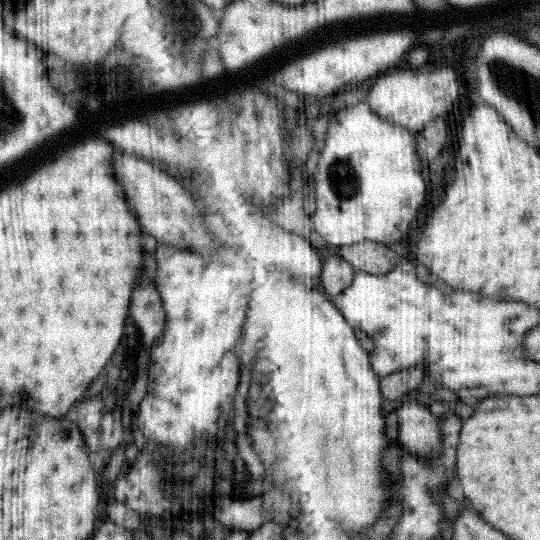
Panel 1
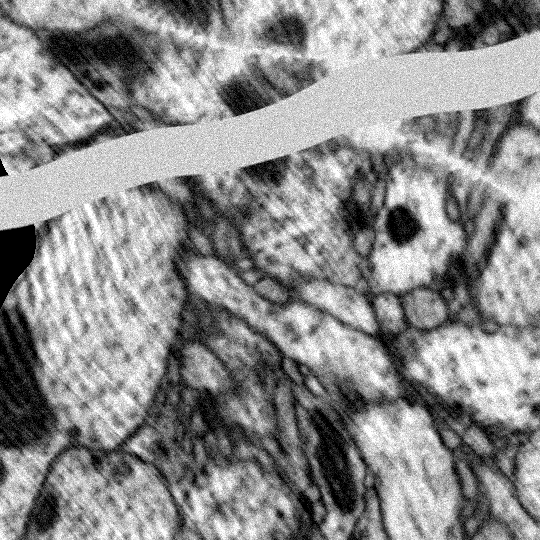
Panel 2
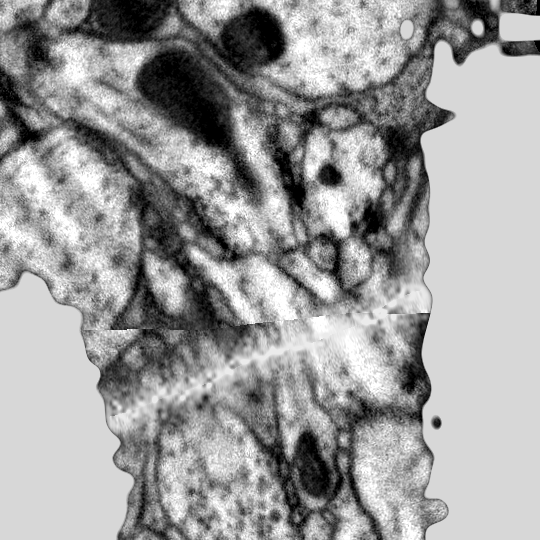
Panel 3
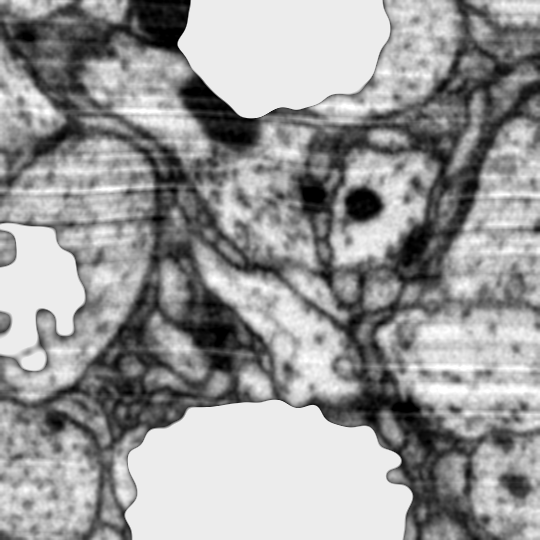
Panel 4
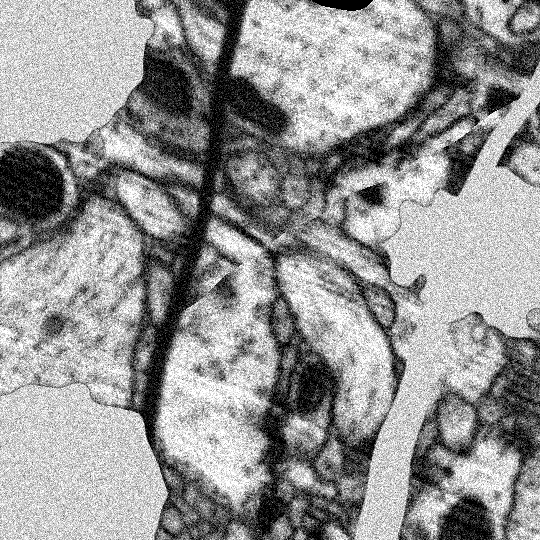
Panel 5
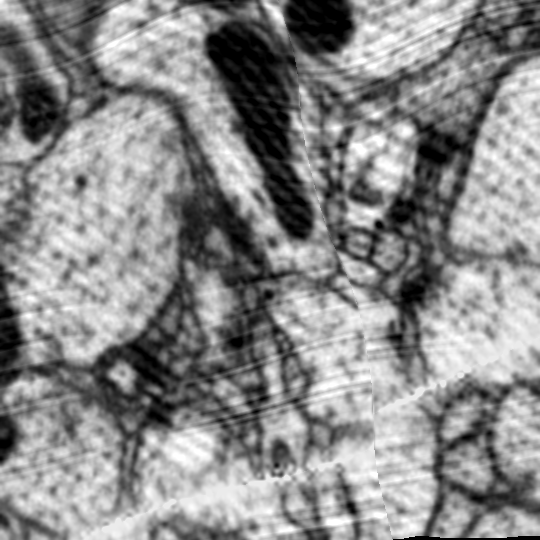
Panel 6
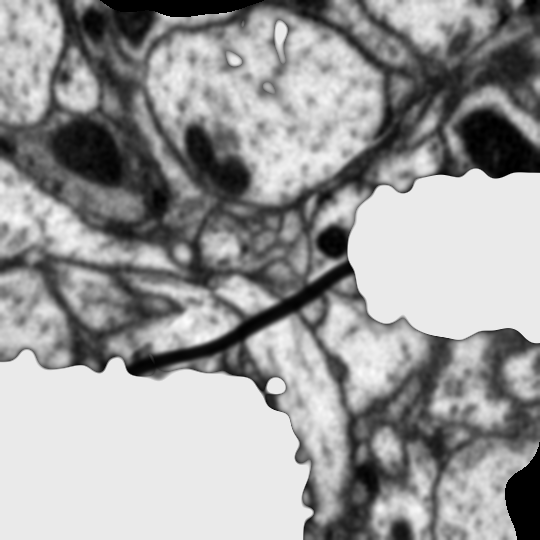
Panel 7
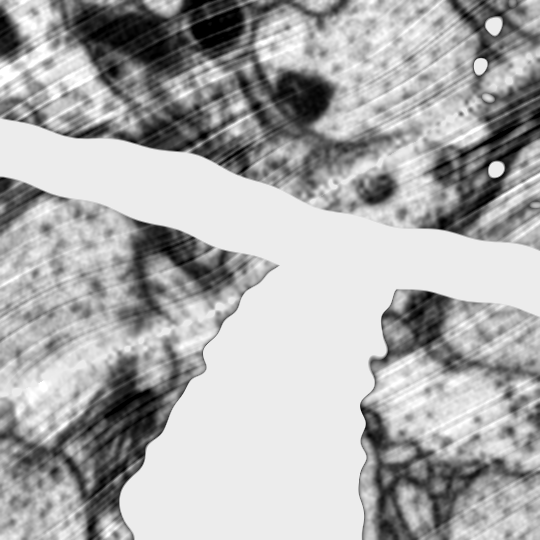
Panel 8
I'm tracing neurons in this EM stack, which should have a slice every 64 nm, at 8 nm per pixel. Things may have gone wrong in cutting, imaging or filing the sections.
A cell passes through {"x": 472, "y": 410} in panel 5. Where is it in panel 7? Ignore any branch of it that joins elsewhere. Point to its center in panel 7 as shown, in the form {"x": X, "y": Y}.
{"x": 387, "y": 446}

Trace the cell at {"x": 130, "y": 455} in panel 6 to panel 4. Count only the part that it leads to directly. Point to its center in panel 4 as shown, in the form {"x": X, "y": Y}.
{"x": 111, "y": 514}

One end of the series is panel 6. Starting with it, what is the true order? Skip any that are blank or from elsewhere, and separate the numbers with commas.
6, 3, 4, 2, 8, 1, 7, 5

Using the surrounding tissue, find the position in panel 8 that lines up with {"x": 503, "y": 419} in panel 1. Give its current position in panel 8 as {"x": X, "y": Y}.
{"x": 499, "y": 493}

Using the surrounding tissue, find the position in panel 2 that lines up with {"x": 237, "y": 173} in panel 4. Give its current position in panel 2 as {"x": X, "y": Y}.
{"x": 282, "y": 217}

